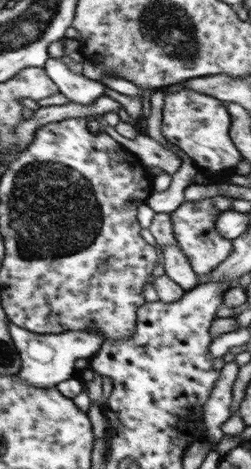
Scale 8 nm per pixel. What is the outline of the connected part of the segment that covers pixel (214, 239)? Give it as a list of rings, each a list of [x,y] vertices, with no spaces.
[[[206,198],[205,200],[199,200],[195,202],[185,201],[174,212],[170,213],[170,218],[172,219],[173,231],[176,237],[176,243],[183,250],[183,253],[189,258],[192,270],[198,276],[199,275],[209,275],[214,269],[217,269],[217,266],[220,263],[223,263],[223,261],[225,261],[225,258],[233,251],[232,240],[230,240],[229,238],[221,237],[221,234],[217,233],[216,227],[214,227],[214,225],[216,224],[216,217],[219,212],[221,211],[217,210],[217,208],[214,205],[212,205],[211,198]]]

